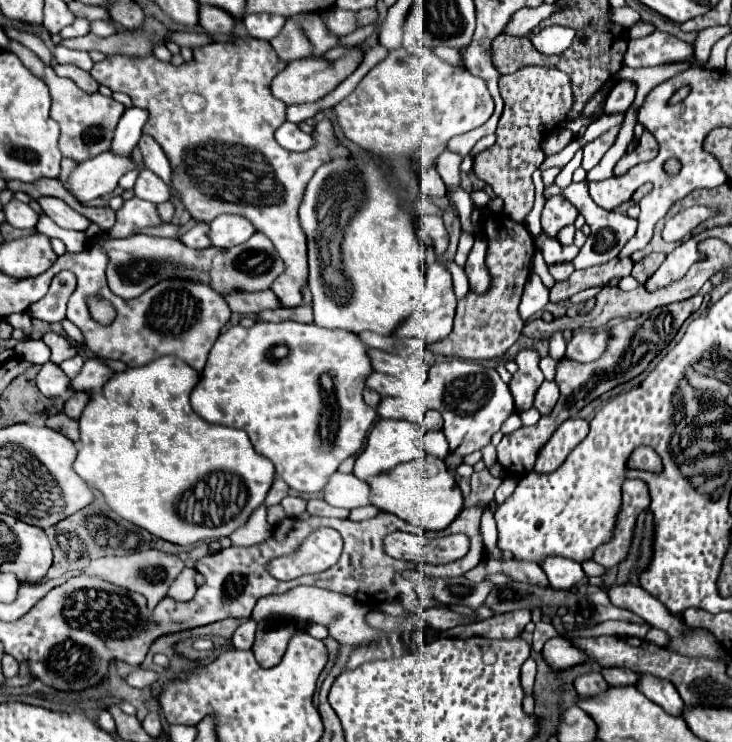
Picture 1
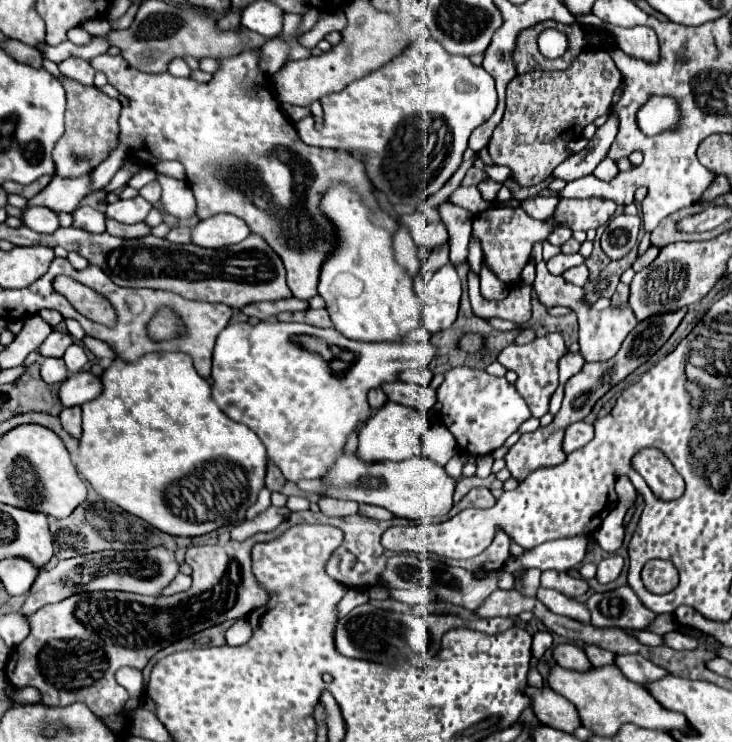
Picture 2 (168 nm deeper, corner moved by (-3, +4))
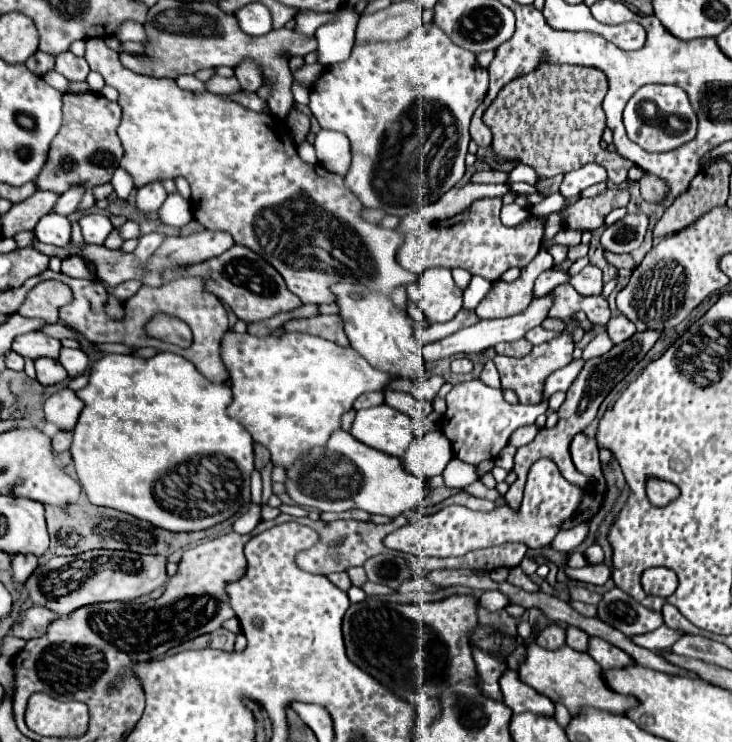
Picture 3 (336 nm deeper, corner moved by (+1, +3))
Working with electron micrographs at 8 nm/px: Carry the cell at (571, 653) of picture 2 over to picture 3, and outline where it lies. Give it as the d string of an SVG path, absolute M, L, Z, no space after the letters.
M551 625L541 631L541 635L537 637L537 643L545 649L551 649L551 651L561 649L565 645L565 629L559 625Z

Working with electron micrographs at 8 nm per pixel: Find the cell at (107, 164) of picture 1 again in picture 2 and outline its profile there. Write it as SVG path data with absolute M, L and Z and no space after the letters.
M53 176L47 188L43 188L37 196L33 196L27 206L45 206L53 212L67 212L71 214L81 198L85 198L89 192L89 180L91 176L81 176L77 180L61 180L59 176Z

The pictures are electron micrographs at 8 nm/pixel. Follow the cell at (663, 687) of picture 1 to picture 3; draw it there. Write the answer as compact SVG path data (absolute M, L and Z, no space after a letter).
M591 637L591 641L589 641L589 655L605 671L609 671L609 669L625 669L625 667L635 665L635 661L625 651L621 651L621 649L613 647L607 641L597 639L597 637Z

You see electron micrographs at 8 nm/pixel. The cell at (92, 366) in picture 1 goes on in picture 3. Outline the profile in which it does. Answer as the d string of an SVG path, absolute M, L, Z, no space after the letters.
M69 387L53 393L43 405L45 419L55 423L59 429L69 429L69 431L73 431L81 409L83 409L83 401Z

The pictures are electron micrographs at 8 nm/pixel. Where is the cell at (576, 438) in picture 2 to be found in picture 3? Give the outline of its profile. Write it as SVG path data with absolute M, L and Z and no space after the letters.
M577 433L573 437L573 443L569 445L569 449L571 449L571 457L573 457L577 471L587 475L591 481L595 481L597 491L603 491L605 477L603 477L601 465L599 465L597 441L593 437L587 437L585 433Z

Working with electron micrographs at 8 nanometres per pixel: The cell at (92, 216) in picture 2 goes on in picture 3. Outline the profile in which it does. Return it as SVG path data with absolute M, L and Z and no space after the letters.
M87 213L79 219L79 225L83 229L83 239L87 243L97 243L101 245L105 241L105 237L111 233L113 225L105 215L97 215L97 213Z

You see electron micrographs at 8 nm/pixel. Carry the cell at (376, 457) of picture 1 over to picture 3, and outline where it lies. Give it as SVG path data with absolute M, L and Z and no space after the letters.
M385 403L357 411L351 435L357 441L393 457L401 457L415 439L411 417Z

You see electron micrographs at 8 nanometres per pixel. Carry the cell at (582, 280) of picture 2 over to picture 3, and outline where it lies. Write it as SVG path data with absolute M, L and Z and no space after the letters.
M587 265L581 273L573 275L569 279L569 283L581 293L581 295L599 295L601 293L601 287L603 287L603 281L601 281L601 271L593 265Z

